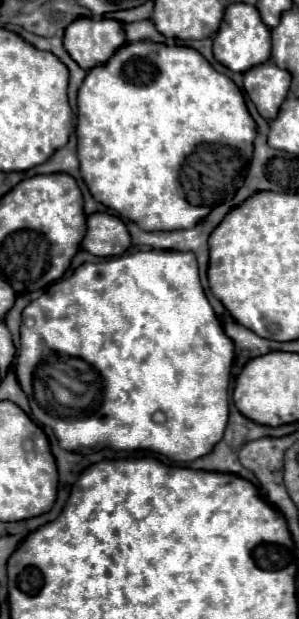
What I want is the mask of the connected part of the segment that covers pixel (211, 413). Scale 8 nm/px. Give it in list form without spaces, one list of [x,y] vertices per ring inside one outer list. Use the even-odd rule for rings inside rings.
[[[137,251],[131,255],[121,255],[121,257],[113,257],[113,259],[105,259],[101,263],[83,263],[81,267],[75,269],[75,273],[63,281],[57,281],[43,297],[31,301],[25,309],[23,309],[23,323],[21,323],[21,351],[17,357],[17,379],[23,387],[23,391],[31,397],[33,395],[33,371],[37,367],[37,363],[41,361],[43,351],[55,351],[59,355],[69,355],[69,357],[79,357],[85,359],[87,363],[91,363],[101,377],[105,379],[105,391],[103,391],[103,399],[99,405],[99,409],[95,413],[77,413],[79,407],[79,399],[69,399],[69,413],[63,415],[47,415],[45,411],[33,411],[35,419],[41,425],[49,425],[57,439],[59,445],[67,451],[73,453],[88,454],[93,453],[94,449],[99,451],[105,447],[113,447],[113,449],[121,449],[121,451],[139,451],[139,449],[147,449],[147,451],[155,451],[161,453],[173,461],[195,461],[203,455],[207,455],[215,443],[221,441],[225,425],[227,425],[227,413],[229,413],[229,395],[227,395],[227,387],[229,387],[229,375],[231,375],[231,363],[234,361],[234,344],[223,331],[217,315],[215,315],[213,308],[209,305],[205,291],[201,287],[199,281],[199,269],[197,269],[197,259],[193,253],[179,253],[179,251]],[[155,411],[163,411],[167,415],[165,423],[155,423],[153,421],[153,413]]]

